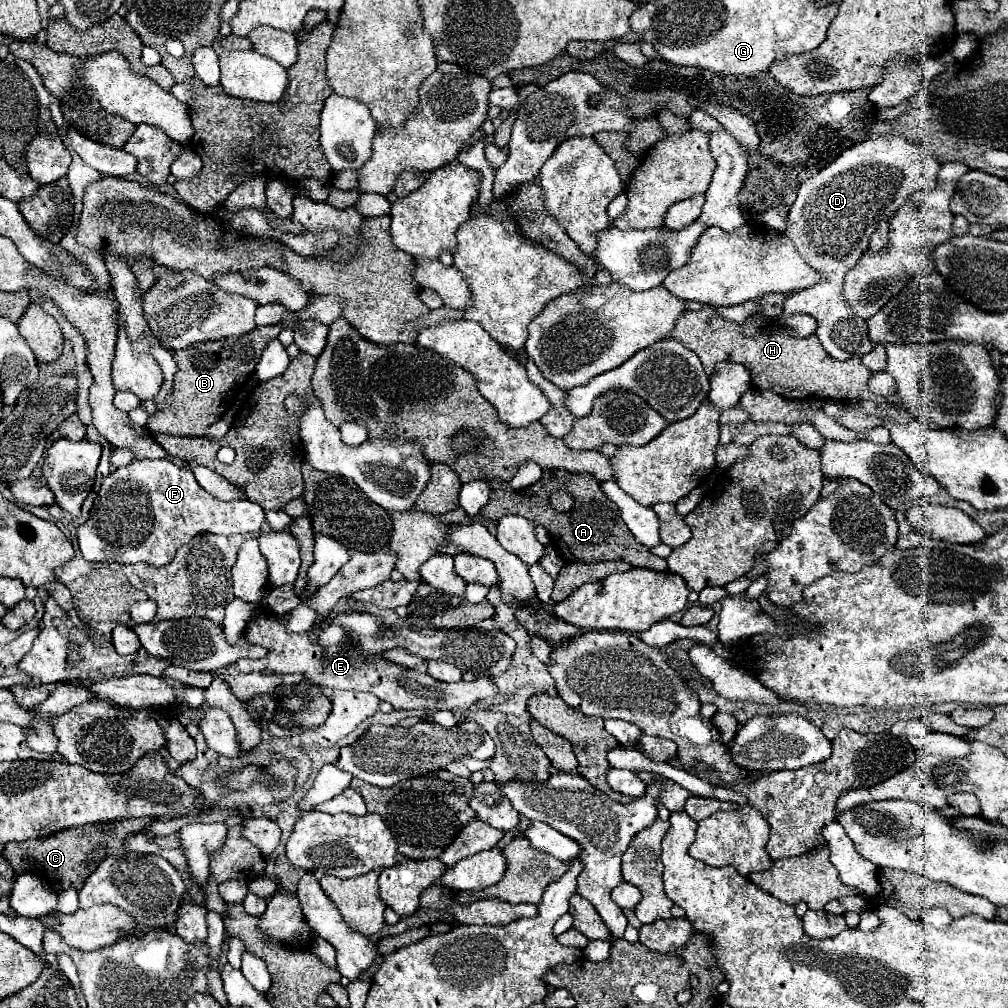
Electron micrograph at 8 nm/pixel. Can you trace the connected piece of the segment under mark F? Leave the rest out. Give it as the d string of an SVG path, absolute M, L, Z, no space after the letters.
M140 460L130 462L124 468L118 468L110 476L104 478L100 492L94 500L94 506L90 510L90 518L86 524L78 526L76 536L80 542L80 552L88 562L118 562L118 564L136 564L146 562L150 566L164 566L168 564L176 550L184 544L188 544L196 534L260 534L266 526L264 510L250 502L220 502L212 494L208 494L194 478L192 470L178 468L170 460Z

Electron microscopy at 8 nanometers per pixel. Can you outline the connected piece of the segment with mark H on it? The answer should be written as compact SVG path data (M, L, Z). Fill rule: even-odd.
M702 306L696 312L684 312L676 320L676 326L672 330L672 336L682 342L686 348L694 350L706 370L706 374L712 374L714 364L728 360L738 362L748 368L752 376L752 386L756 390L770 390L784 398L824 398L824 400L838 400L838 402L852 402L852 400L872 400L876 404L884 404L886 400L872 394L866 386L872 372L864 368L860 358L852 356L846 362L838 362L832 356L828 356L816 336L810 336L808 340L790 336L788 330L776 322L768 320L762 328L756 330L756 334L746 336L744 328L732 320L726 320L720 316L720 312L712 306Z

